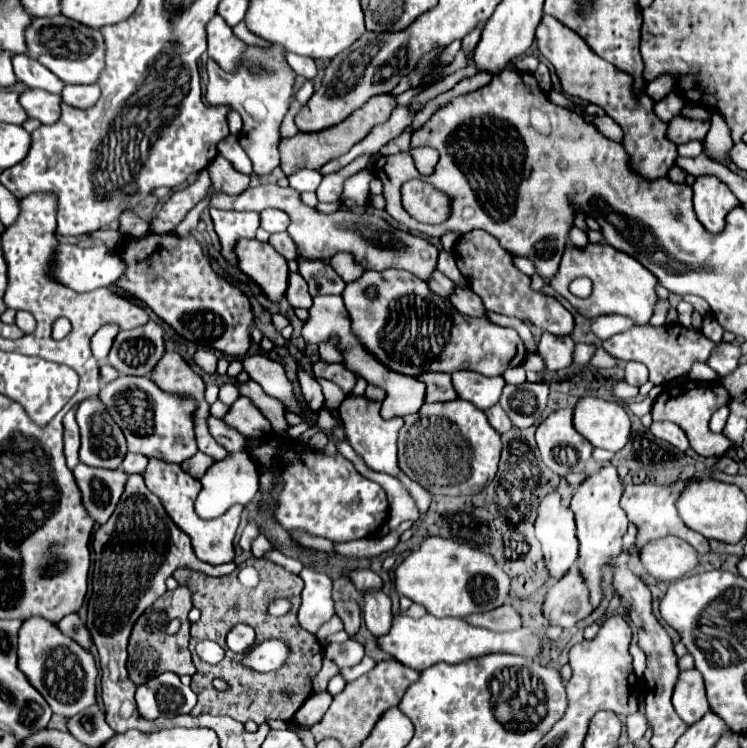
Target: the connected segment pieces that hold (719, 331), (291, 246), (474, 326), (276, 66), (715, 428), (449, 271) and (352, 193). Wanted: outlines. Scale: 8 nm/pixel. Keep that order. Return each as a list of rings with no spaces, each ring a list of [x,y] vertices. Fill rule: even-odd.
[[[705,316],[703,318],[703,326],[701,326],[701,332],[703,332],[703,336],[707,336],[707,338],[711,338],[711,342],[721,342],[724,334],[724,329],[715,322],[715,318],[713,316]]]
[[[281,232],[281,234],[273,234],[269,238],[269,244],[285,258],[285,260],[297,260],[297,246],[295,242],[291,240],[291,236],[287,232]]]
[[[381,270],[381,272],[365,272],[359,280],[349,282],[343,300],[351,318],[351,332],[359,338],[359,344],[373,354],[381,364],[389,370],[419,376],[423,372],[455,372],[455,370],[473,370],[485,376],[501,376],[507,368],[519,366],[525,358],[525,346],[513,328],[503,328],[485,318],[467,318],[459,314],[451,302],[447,306],[445,298],[431,292],[421,278],[405,270]],[[375,288],[375,298],[367,298],[367,290]]]
[[[277,44],[271,48],[249,46],[243,62],[247,64],[243,64],[235,74],[223,72],[213,60],[207,62],[207,72],[209,72],[209,82],[205,90],[207,104],[229,106],[231,110],[237,110],[241,114],[243,128],[239,132],[239,144],[251,158],[255,174],[271,174],[273,168],[279,166],[279,152],[277,152],[277,144],[281,140],[279,126],[289,110],[295,72],[287,66],[283,58],[283,48]]]
[[[727,406],[719,408],[719,410],[713,414],[711,422],[709,422],[711,432],[721,432],[721,430],[723,430],[723,426],[725,426],[725,422],[727,422],[727,416],[729,416],[729,408],[727,408]]]
[[[441,250],[439,252],[439,260],[437,260],[437,270],[441,270],[447,278],[455,280],[455,282],[465,282],[465,278],[459,274],[457,266],[455,266],[455,258],[453,258],[453,252],[447,252],[447,250]]]
[[[361,170],[355,176],[347,178],[345,182],[345,190],[343,190],[343,206],[353,208],[359,204],[365,204],[369,198],[369,180],[371,180],[371,172],[369,170]]]

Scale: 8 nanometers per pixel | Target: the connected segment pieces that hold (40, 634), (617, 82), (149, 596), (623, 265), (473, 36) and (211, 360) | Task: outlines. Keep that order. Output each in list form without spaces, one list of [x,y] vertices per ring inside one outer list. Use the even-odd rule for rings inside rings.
[[[29,618],[19,630],[19,670],[59,716],[71,718],[95,704],[97,666],[89,652],[67,638],[45,618]]]
[[[543,16],[539,32],[535,32],[535,38],[541,54],[555,66],[565,94],[601,106],[619,126],[623,124],[623,148],[633,158],[633,164],[639,170],[639,174],[645,178],[667,176],[667,170],[673,166],[677,158],[677,146],[671,140],[667,140],[667,124],[655,116],[653,100],[647,94],[641,94],[639,98],[635,96],[631,88],[633,78],[617,70],[603,58],[595,56],[595,52],[583,42],[583,38],[579,38],[579,34],[575,34],[573,30],[567,30],[557,18]]]
[[[131,474],[125,486],[125,492],[119,500],[119,506],[107,520],[107,524],[99,526],[93,536],[95,550],[95,566],[93,566],[93,594],[89,598],[89,614],[87,628],[93,636],[93,642],[101,656],[103,670],[103,704],[107,724],[115,732],[127,732],[129,728],[141,732],[161,730],[161,720],[145,720],[137,714],[135,708],[135,684],[127,676],[127,642],[135,620],[167,590],[165,580],[177,568],[193,568],[205,572],[207,576],[225,576],[231,574],[237,566],[233,562],[211,566],[199,560],[191,548],[189,536],[175,526],[175,522],[167,516],[161,500],[145,486],[141,474]],[[131,702],[133,712],[125,716],[121,706]]]
[[[589,244],[585,250],[577,250],[573,246],[567,246],[565,254],[561,258],[559,270],[551,278],[549,284],[565,300],[569,300],[581,316],[585,316],[589,320],[603,316],[603,314],[621,314],[621,316],[633,318],[639,324],[647,324],[655,312],[657,302],[659,302],[659,296],[655,292],[657,278],[645,266],[639,266],[639,262],[635,262],[635,258],[631,258],[625,252],[615,250],[609,244],[605,244],[605,246],[603,244]],[[579,276],[587,276],[593,282],[593,292],[587,300],[581,300],[569,292],[569,282]]]
[[[479,24],[473,32],[469,32],[469,34],[463,38],[461,48],[463,48],[465,52],[469,52],[469,50],[473,50],[473,48],[477,46],[477,42],[479,42],[479,38],[481,38],[481,28],[483,28],[483,24]]]
[[[201,348],[201,350],[195,352],[193,360],[195,360],[195,364],[197,364],[203,372],[207,372],[207,374],[215,374],[215,368],[217,368],[217,356],[215,356],[213,350],[209,350],[209,348]]]

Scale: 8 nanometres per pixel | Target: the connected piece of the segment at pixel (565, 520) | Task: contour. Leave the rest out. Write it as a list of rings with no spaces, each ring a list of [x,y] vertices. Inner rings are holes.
[[[551,492],[541,500],[537,508],[535,534],[543,546],[547,570],[553,578],[561,578],[575,564],[579,542],[575,538],[573,512],[561,504],[557,492]]]

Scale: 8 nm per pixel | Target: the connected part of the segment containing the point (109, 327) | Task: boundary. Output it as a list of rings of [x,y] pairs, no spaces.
[[[105,324],[93,338],[91,338],[91,350],[93,350],[93,356],[103,362],[111,350],[111,344],[117,336],[119,328],[115,324]]]

